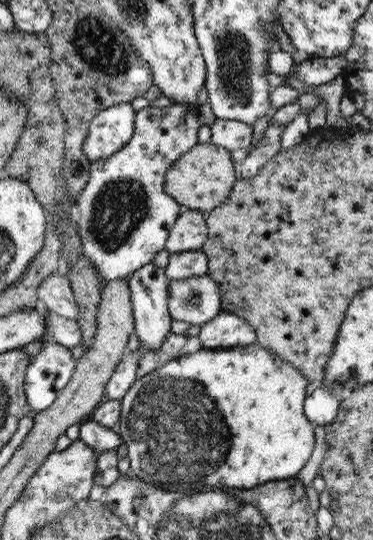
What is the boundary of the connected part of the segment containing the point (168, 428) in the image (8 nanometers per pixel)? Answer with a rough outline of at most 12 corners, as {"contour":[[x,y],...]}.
{"contour":[[260,344],[171,358],[115,429],[162,490],[295,478],[306,379]]}

